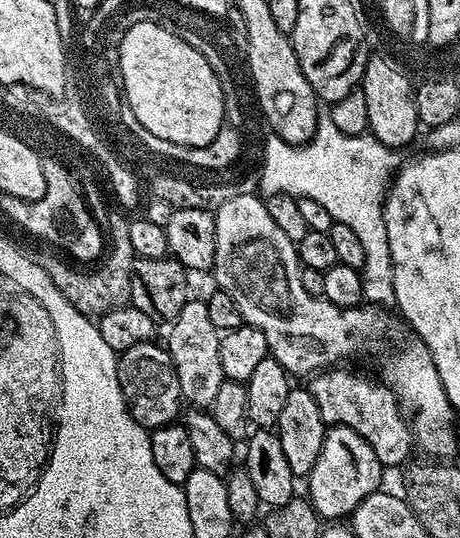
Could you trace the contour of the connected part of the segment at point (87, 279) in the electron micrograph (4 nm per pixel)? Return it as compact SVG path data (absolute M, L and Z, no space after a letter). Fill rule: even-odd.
M120 223L115 227L114 246L112 244L109 246L104 257L106 262L99 269L92 269L96 267L73 269L74 265L69 260L61 261L62 257L57 252L50 251L30 246L25 250L32 263L36 263L38 267L42 267L44 271L48 272L52 283L55 283L56 287L60 287L60 295L64 295L64 299L68 299L68 303L72 303L72 307L76 307L76 311L80 311L88 318L97 319L103 313L107 313L109 309L115 309L117 305L131 304L130 281L134 277L133 263L136 254L132 242L128 240L128 224Z

